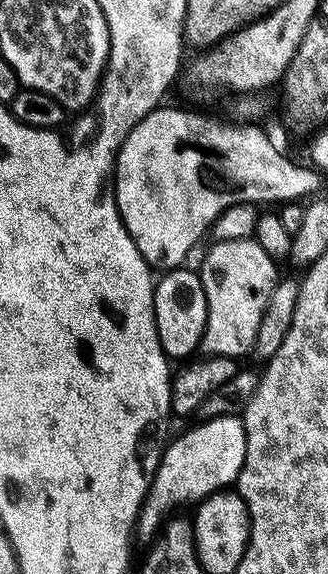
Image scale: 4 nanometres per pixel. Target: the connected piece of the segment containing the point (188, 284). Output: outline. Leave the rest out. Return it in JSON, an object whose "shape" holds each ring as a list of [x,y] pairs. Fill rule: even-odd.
{"shape":[[[178,269],[162,274],[153,293],[153,319],[159,329],[159,341],[165,354],[173,361],[177,361],[177,359],[192,360],[196,356],[193,354],[201,351],[201,342],[207,329],[207,293],[203,293],[203,281],[200,274],[196,270],[189,270]]]}

